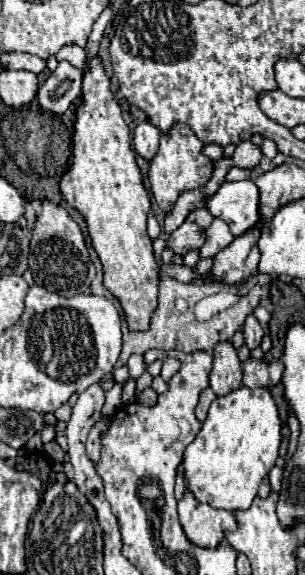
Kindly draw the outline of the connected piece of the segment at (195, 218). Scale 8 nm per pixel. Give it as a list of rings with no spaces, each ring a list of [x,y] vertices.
[[[206,208],[192,211],[187,217],[187,220],[199,224],[205,230],[211,225],[213,219],[214,217],[212,217]]]

